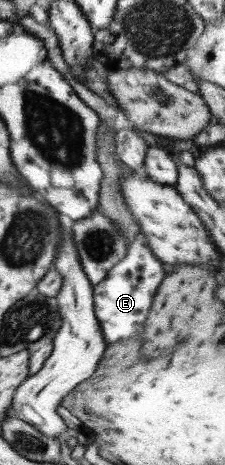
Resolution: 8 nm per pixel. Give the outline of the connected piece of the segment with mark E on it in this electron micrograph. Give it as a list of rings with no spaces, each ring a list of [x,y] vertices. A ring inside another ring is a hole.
[[[139,230],[128,243],[122,260],[108,270],[104,279],[92,286],[93,313],[98,320],[105,344],[118,343],[141,332],[156,289],[164,276],[162,263],[152,254],[146,237]]]

